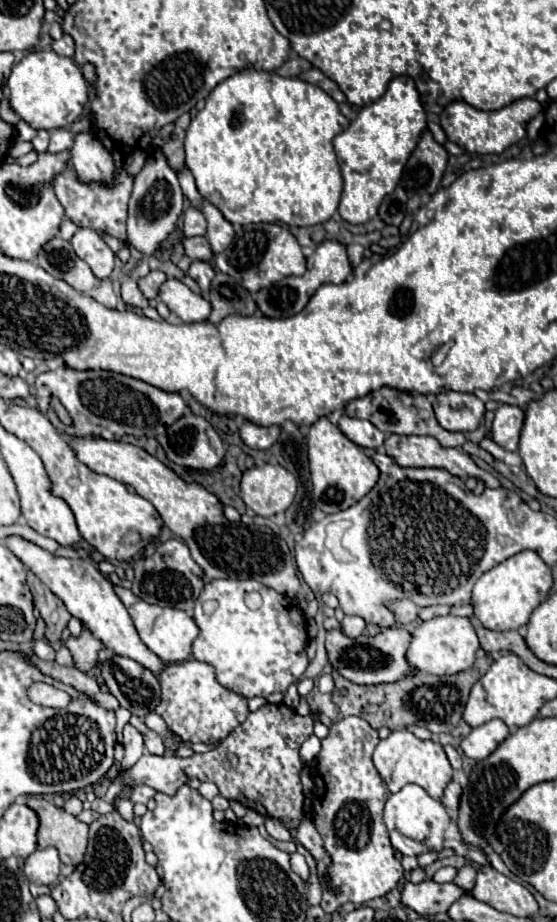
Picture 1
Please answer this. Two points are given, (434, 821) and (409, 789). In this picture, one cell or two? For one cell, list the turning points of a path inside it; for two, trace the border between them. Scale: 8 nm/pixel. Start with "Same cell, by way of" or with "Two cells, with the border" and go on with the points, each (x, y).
Same cell, by way of (419, 806)

